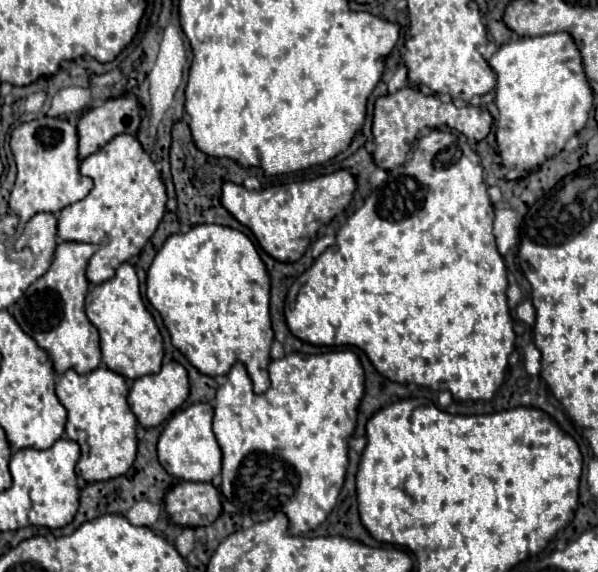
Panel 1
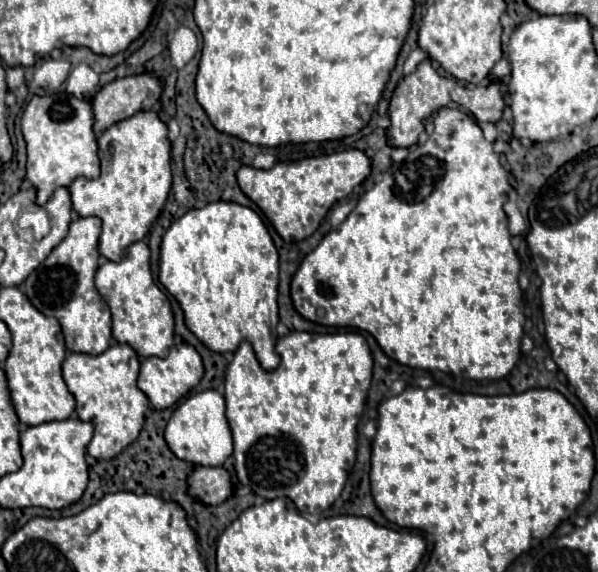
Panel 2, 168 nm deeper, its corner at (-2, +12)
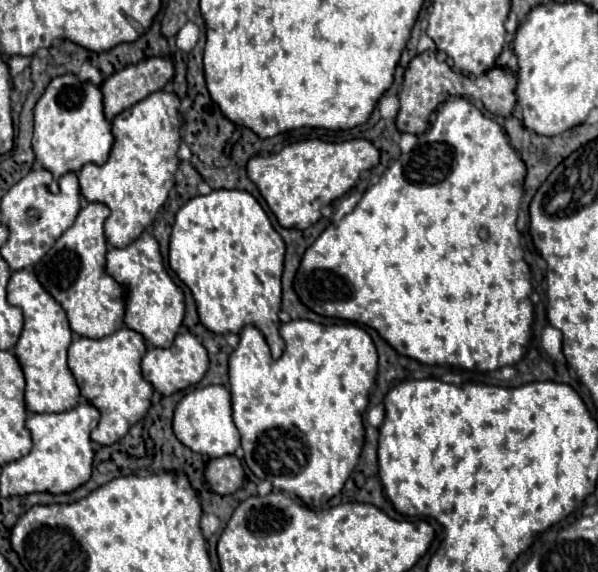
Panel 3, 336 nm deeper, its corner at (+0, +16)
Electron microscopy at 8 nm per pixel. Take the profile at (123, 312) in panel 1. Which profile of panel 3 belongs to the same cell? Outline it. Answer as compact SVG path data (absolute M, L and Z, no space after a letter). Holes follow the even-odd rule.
M144 232L138 240L124 248L110 248L106 256L108 274L126 286L126 316L128 328L140 332L148 344L168 348L184 318L184 292L166 272L158 240Z

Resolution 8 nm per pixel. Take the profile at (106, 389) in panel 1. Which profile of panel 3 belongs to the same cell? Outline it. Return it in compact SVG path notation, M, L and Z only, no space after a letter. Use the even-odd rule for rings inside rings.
M120 328L114 334L108 334L98 340L86 336L76 336L72 340L68 350L70 370L80 386L80 394L88 398L88 402L94 404L102 414L98 426L92 430L94 442L102 446L114 444L130 430L132 424L146 416L154 388L150 382L144 380L140 370L144 354L146 354L144 336L130 328Z

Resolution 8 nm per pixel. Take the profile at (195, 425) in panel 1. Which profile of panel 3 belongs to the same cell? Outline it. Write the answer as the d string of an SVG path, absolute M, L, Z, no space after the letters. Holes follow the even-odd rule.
M206 386L188 392L174 410L174 432L176 438L198 454L210 458L220 458L234 454L240 448L240 432L232 422L232 402L230 392L224 386Z

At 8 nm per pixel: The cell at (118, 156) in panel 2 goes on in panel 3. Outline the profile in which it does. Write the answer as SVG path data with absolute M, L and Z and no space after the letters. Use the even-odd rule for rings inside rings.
M158 90L112 120L114 148L108 162L102 166L84 166L78 172L82 196L88 202L102 202L112 210L104 224L110 246L124 248L132 244L154 222L166 202L180 164L180 126L180 98L174 92Z

